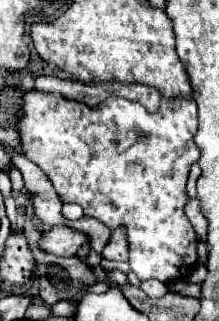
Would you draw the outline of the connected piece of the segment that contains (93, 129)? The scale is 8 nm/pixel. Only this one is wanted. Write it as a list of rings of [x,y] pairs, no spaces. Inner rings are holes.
[[[27,91],[21,101],[21,113],[17,115],[21,153],[49,177],[61,203],[81,205],[85,215],[99,219],[109,229],[125,227],[129,265],[141,281],[157,279],[161,283],[171,283],[185,277],[189,267],[197,261],[197,235],[183,213],[187,203],[187,175],[191,165],[199,159],[199,149],[193,141],[197,131],[195,101],[161,101],[157,113],[147,113],[141,103],[123,97],[109,97],[97,109],[67,99],[61,93],[47,91]]]

